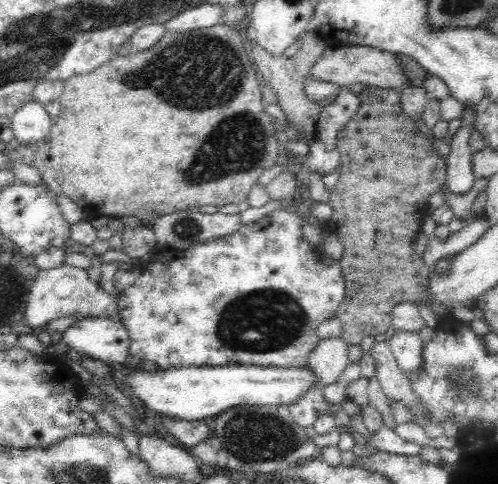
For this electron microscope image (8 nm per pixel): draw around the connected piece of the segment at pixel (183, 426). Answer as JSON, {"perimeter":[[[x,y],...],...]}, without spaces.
{"perimeter":[[[168,417],[160,418],[162,422],[158,422],[158,429],[162,434],[172,435],[184,449],[190,450],[213,437],[211,424],[206,420],[188,422]]]}

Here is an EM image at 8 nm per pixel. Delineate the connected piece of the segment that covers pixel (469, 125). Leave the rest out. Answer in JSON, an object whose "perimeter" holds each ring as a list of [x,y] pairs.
{"perimeter":[[[462,106],[459,116],[460,126],[456,134],[449,137],[452,148],[447,160],[447,191],[465,194],[472,188],[477,179],[473,175],[473,152],[470,149],[470,137],[474,132],[475,110],[471,106]]]}

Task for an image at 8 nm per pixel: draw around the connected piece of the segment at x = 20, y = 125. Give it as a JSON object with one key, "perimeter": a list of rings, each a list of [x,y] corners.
{"perimeter":[[[32,99],[14,112],[9,127],[19,144],[34,147],[50,132],[51,120],[45,105]]]}

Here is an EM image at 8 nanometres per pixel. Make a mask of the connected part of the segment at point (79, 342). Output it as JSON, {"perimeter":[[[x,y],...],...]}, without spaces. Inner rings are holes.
{"perimeter":[[[79,318],[61,334],[62,342],[78,355],[90,355],[94,360],[120,362],[128,360],[127,328],[120,320],[110,318]]]}

